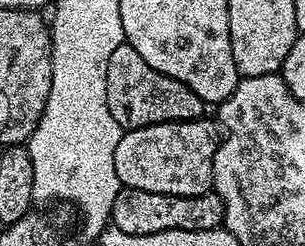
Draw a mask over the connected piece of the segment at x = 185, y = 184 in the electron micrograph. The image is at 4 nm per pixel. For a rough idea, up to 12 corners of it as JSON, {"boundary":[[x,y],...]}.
{"boundary":[[214,120],[128,129],[113,151],[120,186],[212,192]]}

